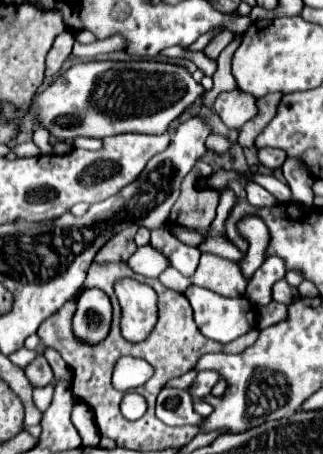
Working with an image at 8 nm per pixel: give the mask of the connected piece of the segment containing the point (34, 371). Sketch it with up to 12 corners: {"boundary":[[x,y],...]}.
{"boundary":[[40,354],[24,368],[26,378],[38,388],[52,384],[52,368]]}

